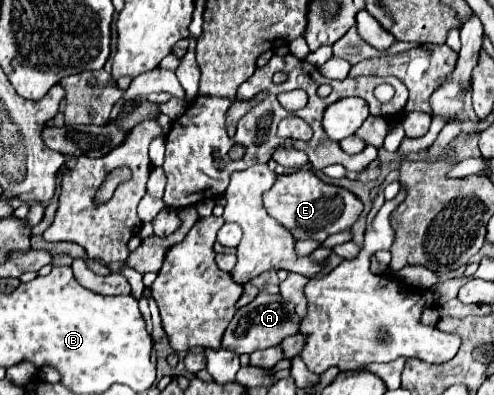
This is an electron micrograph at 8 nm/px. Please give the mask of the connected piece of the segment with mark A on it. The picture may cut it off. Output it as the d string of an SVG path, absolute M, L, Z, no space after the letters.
M259 292L259 296L251 304L235 312L231 324L223 334L221 348L233 350L237 354L251 354L255 350L265 350L269 346L275 346L283 338L293 336L297 332L299 332L299 318L295 314L295 306L291 302L285 302L281 296Z

